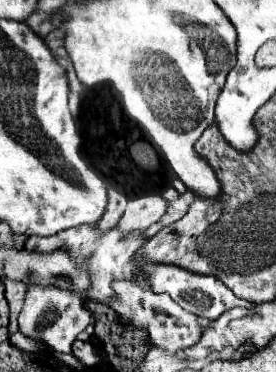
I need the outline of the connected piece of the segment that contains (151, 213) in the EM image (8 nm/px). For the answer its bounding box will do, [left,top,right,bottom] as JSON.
[118,194,168,232]

